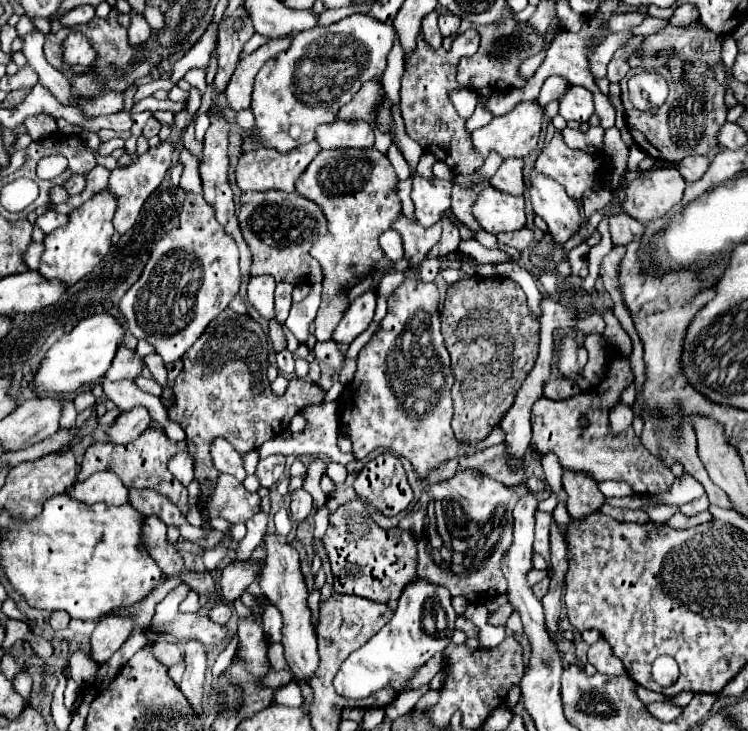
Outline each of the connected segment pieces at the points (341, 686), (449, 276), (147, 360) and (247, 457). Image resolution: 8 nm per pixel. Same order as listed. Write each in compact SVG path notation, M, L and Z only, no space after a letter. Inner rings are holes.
M413 579L407 583L393 613L393 619L371 637L361 649L353 651L335 675L335 691L341 697L367 697L383 687L403 691L413 669L427 663L433 655L441 653L455 631L455 619L459 615L451 607L451 595L447 587L429 583L427 579ZM443 619L443 625L439 623Z
M443 269L443 271L439 271L439 273L441 273L441 277L443 277L449 285L453 285L453 283L461 283L461 281L473 277L473 275L465 273L465 271L461 271L461 269Z
M151 353L143 359L145 365L160 386L167 384L167 371L165 363L157 353Z
M253 449L253 451L249 451L249 453L243 455L243 465L245 465L247 475L253 475L253 473L255 473L257 463L259 463L259 453L257 453L257 449Z

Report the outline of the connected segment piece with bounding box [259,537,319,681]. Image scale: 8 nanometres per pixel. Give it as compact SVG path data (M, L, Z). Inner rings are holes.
M275 537L267 539L267 557L265 557L265 565L259 577L259 585L263 595L281 611L283 617L283 647L285 647L285 659L289 663L289 667L293 669L293 673L299 679L307 679L315 673L319 657L317 657L317 637L315 637L315 629L313 623L309 621L311 611L307 607L307 585L301 573L301 563L299 563L299 553L293 545L289 543L277 543Z

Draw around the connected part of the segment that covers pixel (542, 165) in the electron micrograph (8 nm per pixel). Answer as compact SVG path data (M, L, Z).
M559 129L547 147L543 147L535 169L561 183L573 199L581 199L583 193L593 187L601 175L609 173L607 161L599 153L567 147Z

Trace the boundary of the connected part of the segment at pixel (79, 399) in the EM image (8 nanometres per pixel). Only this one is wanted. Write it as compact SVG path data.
M83 391L83 393L79 393L79 395L73 399L73 405L75 405L75 411L77 411L77 413L83 413L85 409L95 407L95 397L93 397L91 391Z

